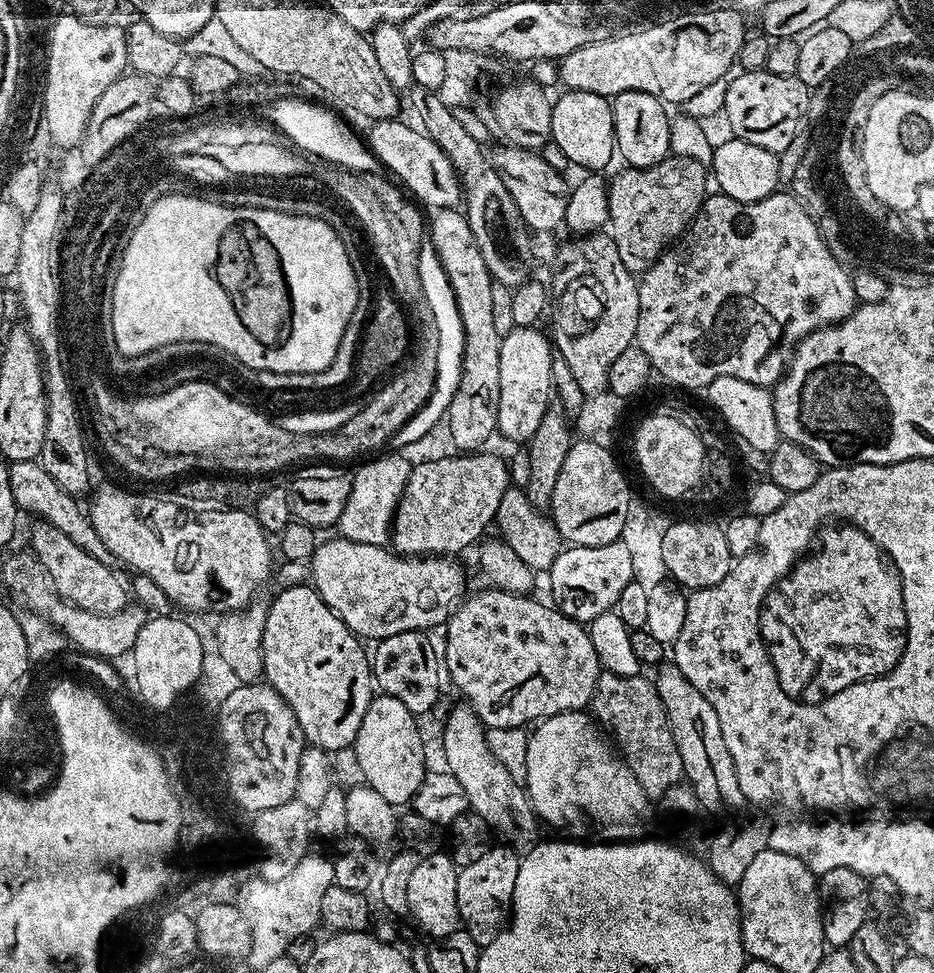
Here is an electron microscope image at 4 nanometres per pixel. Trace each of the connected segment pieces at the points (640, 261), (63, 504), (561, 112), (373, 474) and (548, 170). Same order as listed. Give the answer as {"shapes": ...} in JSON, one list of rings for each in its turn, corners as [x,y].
{"shapes":[[[[671,154],[649,168],[625,167],[623,171],[607,185],[610,228],[618,237],[620,257],[629,272],[643,274],[692,223],[709,191],[710,176],[695,158]]],[[[37,459],[35,460],[17,460],[9,465],[11,493],[14,494],[16,507],[19,511],[36,514],[45,523],[50,523],[56,529],[66,534],[72,542],[77,543],[82,550],[86,550],[92,557],[97,558],[103,565],[115,567],[117,558],[107,550],[98,532],[94,530],[91,517],[80,508],[80,502],[68,492],[62,490],[52,478],[48,471]]],[[[571,90],[561,91],[561,96],[555,97],[552,106],[552,138],[551,143],[562,146],[562,154],[566,154],[569,165],[584,170],[604,170],[611,162],[616,152],[616,131],[612,121],[612,105],[609,97],[598,94],[586,94],[585,92],[573,92]]],[[[377,455],[372,458],[377,460],[369,459],[364,462],[369,464],[364,464],[357,472],[351,473],[350,498],[346,498],[346,510],[342,510],[338,525],[339,535],[343,539],[367,544],[389,543],[392,534],[392,517],[396,515],[396,507],[404,492],[410,471],[410,465],[404,461],[403,455],[390,455],[394,456]]],[[[505,143],[503,147],[491,149],[490,159],[506,190],[510,190],[510,198],[514,198],[514,206],[518,206],[518,214],[522,214],[524,225],[533,233],[543,228],[560,228],[567,206],[566,193],[570,188],[569,182],[564,181],[565,173],[554,170],[554,166],[550,166],[539,151],[516,148],[510,143]]]]}

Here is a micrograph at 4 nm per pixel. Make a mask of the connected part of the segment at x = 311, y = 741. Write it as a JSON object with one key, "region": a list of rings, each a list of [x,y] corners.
{"region":[[[307,583],[296,584],[288,589],[279,589],[276,594],[276,597],[271,598],[264,616],[263,679],[286,701],[290,710],[294,710],[294,718],[298,718],[298,726],[302,726],[305,741],[311,747],[323,748],[329,754],[336,754],[339,748],[351,749],[374,695],[369,653],[360,637],[347,628],[333,608],[326,606],[315,588]]]}

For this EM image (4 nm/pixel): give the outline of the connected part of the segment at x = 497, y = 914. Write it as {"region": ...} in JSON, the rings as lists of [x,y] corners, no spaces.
{"region":[[[496,846],[500,848],[488,848],[476,853],[457,871],[456,881],[458,882],[458,914],[463,931],[470,934],[477,944],[483,946],[489,944],[500,929],[504,927],[512,911],[512,895],[514,894],[514,882],[518,878],[518,866],[520,856],[513,849],[507,846]]]}

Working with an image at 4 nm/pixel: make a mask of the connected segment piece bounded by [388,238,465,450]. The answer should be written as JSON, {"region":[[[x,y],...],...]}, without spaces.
{"region":[[[426,238],[421,244],[418,274],[419,281],[422,282],[423,301],[427,302],[430,308],[429,317],[436,322],[438,329],[437,373],[435,374],[434,390],[431,392],[428,403],[420,408],[389,440],[389,447],[394,450],[403,450],[415,439],[422,438],[432,426],[444,418],[443,415],[447,413],[448,406],[453,401],[454,394],[457,393],[458,381],[461,378],[462,354],[465,348],[462,318],[458,312],[453,287],[450,286],[449,279],[446,278],[445,268],[442,266],[430,238]]]}

